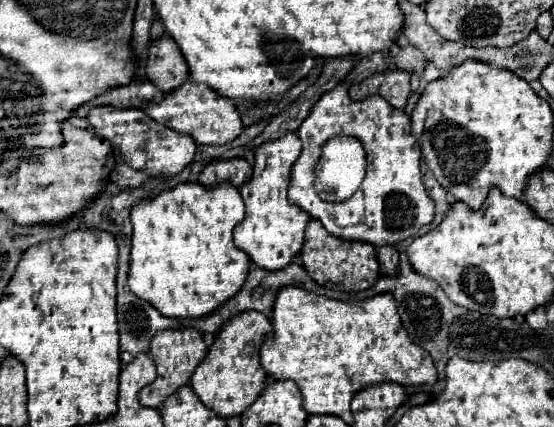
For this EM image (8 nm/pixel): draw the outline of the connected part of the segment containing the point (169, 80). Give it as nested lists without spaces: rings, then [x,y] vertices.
[[[164,34],[158,40],[150,40],[146,76],[162,92],[172,92],[182,82],[186,82],[188,78],[186,60],[180,48],[174,44],[174,40],[168,34]]]

